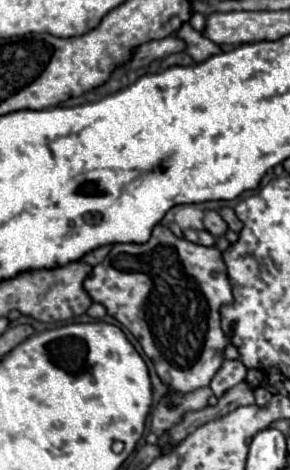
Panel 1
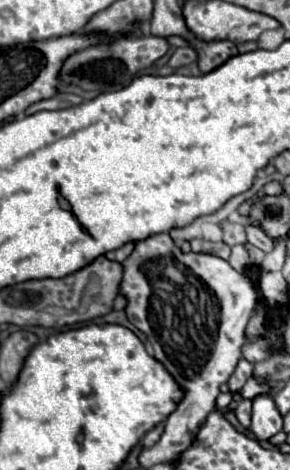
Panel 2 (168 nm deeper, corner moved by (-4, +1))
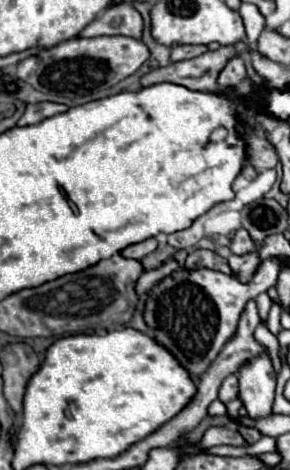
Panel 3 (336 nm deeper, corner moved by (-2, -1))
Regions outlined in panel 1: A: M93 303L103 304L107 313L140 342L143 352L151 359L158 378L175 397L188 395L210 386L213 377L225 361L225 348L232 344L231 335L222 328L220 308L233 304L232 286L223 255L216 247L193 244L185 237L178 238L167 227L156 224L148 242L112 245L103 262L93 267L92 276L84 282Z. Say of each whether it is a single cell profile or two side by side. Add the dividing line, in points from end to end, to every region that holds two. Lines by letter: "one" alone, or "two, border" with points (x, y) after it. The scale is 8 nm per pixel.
A: one

